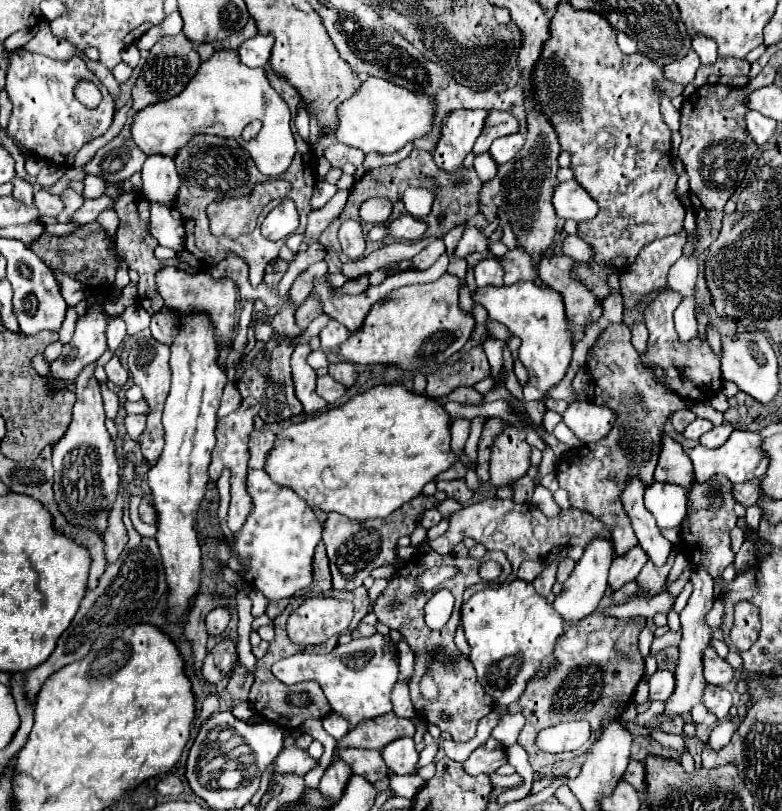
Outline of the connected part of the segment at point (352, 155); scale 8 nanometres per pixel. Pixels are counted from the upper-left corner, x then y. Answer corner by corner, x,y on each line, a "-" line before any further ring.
331,143
327,149
323,149
323,157
333,165
333,167
343,167
347,161
355,165
355,179
361,179
365,175
363,169
363,159
365,153
353,147
347,147
343,143

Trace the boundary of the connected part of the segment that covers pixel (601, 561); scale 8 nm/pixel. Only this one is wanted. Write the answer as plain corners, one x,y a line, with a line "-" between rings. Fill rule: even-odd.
597,537
597,539
587,543
581,561
577,561
573,573
563,583
563,591
553,601
553,607
561,613
565,623
567,621
579,621
597,609
597,605
599,605
599,601
607,589
607,573
609,573
609,567
613,563
613,557
615,557
615,551
613,551
613,545
609,539

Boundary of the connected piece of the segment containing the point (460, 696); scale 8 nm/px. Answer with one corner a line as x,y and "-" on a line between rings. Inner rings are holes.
487,551
481,559
473,559
473,557
463,557
459,559
457,557
457,567
459,567
459,573
443,583
441,587
449,589
455,597
455,609
453,609
453,615
451,619
447,621
447,625
439,631
433,631
425,625
425,619
423,619
423,607
425,603
433,597
435,591
421,591
417,587
417,577
427,569
423,561
419,559
413,559
413,561
407,561
391,579
389,579
389,585
387,589
379,595
379,599
375,601
375,615
379,621
383,621
389,629
397,629
409,643
409,647
413,649
415,653
415,671
413,671
413,677
409,681
409,689
411,689
411,701
413,701
413,707
415,711
427,721
427,723
433,723
433,725
439,725
441,731
449,731
453,741
469,741
473,739
475,735
475,727
477,727
477,721
481,717
485,717
487,713
493,711
493,699
483,691
483,687
479,687
479,681
477,681
477,675
475,675
475,669
471,667
471,661
467,655
463,655
459,651
459,647
455,645
455,629
459,625
459,607
461,607
461,597
463,597
463,591
469,587
469,585
475,585
475,583
481,583
477,571
479,571
479,565
485,563
485,561
497,561
501,563
503,567
503,573
499,577
499,581
505,581
511,573
511,563
509,559
501,553
501,551
-
423,675
431,675
433,681
437,683
439,687
439,697
437,699
425,699
419,691
419,681

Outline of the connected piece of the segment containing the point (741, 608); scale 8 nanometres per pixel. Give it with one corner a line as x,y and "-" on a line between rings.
737,603
733,607
735,623
731,627
731,641
739,651
749,649
759,637
759,609
753,603

